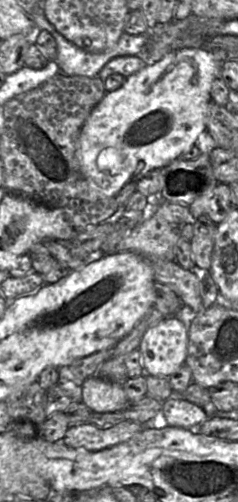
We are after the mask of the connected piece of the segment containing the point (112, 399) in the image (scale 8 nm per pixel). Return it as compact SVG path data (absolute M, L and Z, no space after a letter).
M92 376L82 385L82 402L93 412L122 411L128 398L122 385Z

